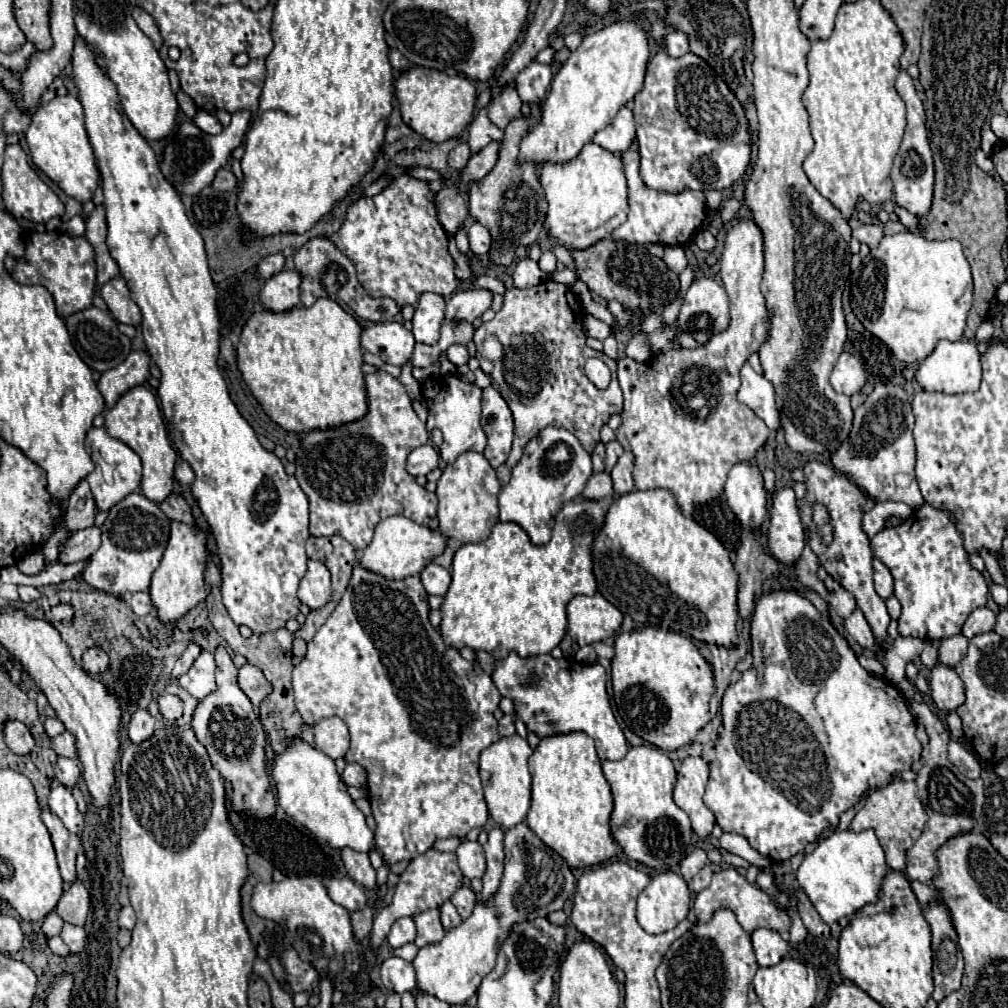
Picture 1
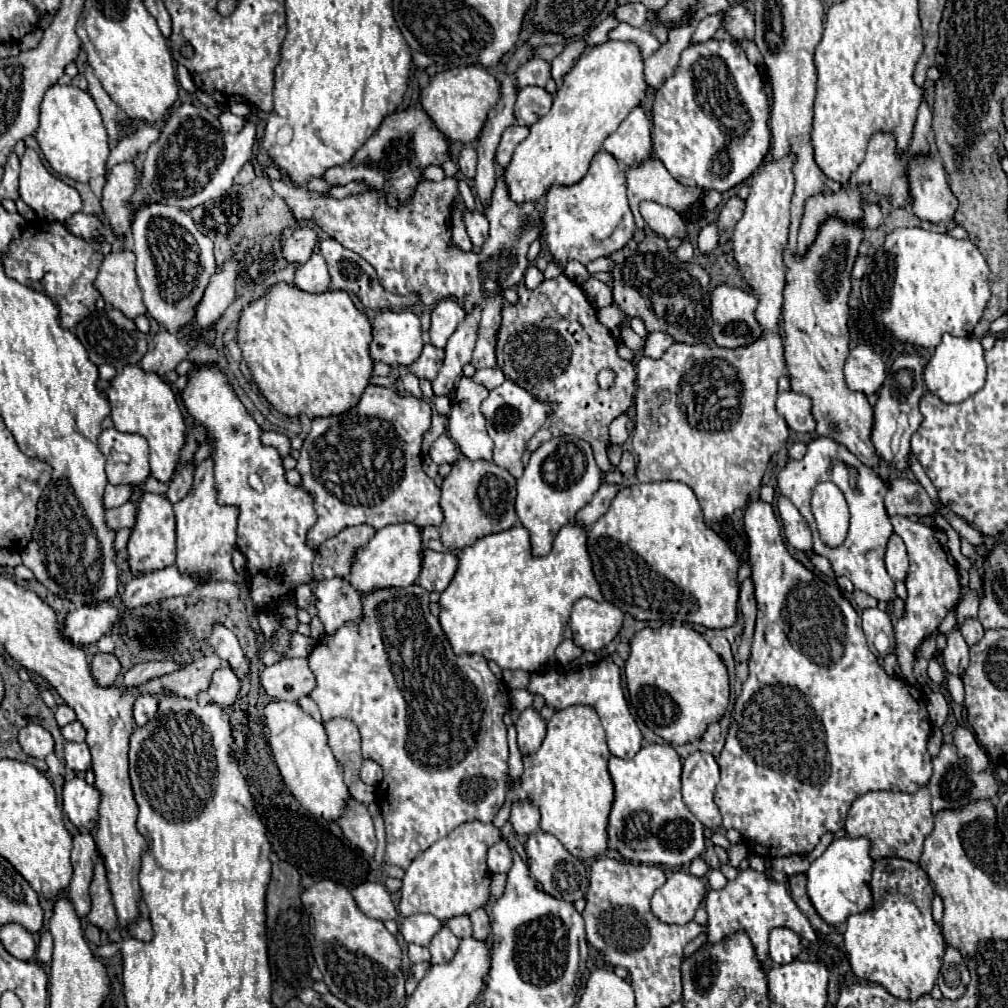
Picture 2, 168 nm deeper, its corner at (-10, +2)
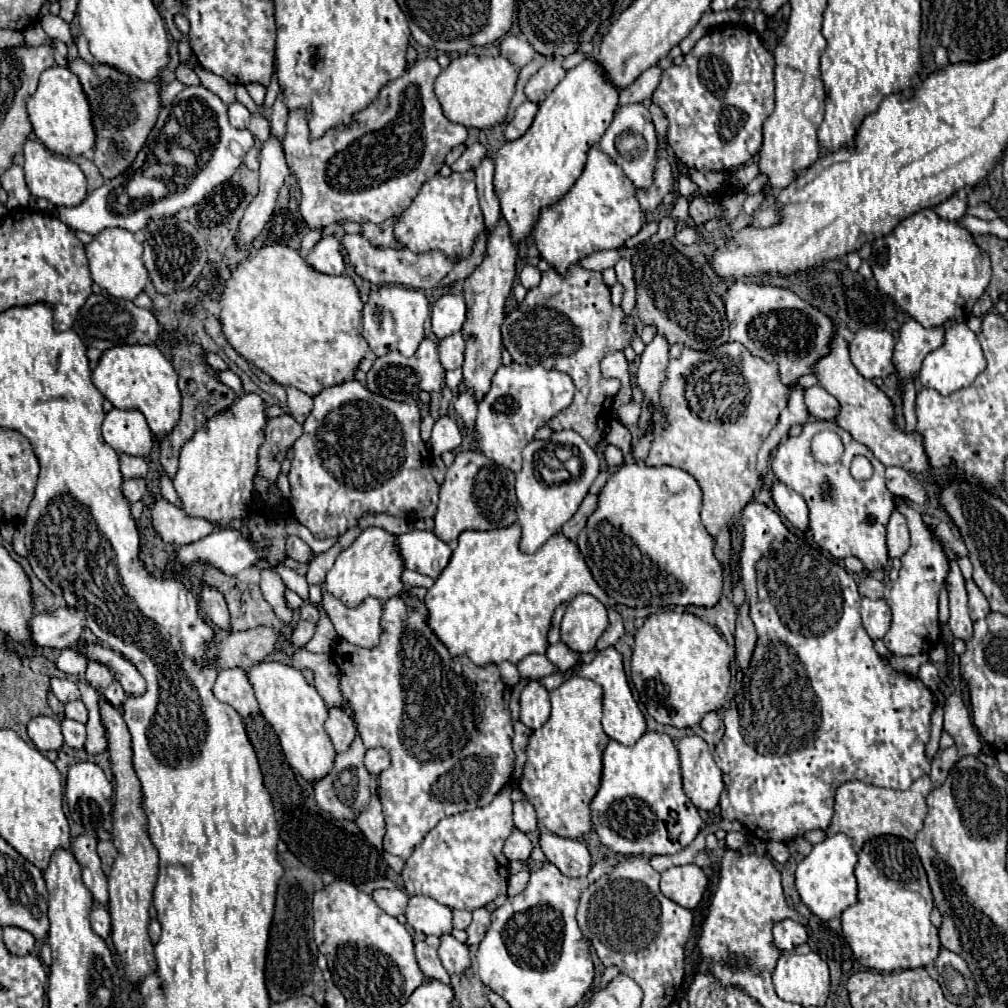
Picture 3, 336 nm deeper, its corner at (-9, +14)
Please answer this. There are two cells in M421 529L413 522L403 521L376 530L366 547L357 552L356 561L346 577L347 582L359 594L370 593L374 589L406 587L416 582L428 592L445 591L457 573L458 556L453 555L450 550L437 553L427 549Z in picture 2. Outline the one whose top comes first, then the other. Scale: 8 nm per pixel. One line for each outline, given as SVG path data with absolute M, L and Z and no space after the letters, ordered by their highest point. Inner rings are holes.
M413 522L392 523L376 530L363 550L359 550L356 561L346 580L359 594L370 593L370 590L406 587L413 585L419 578L423 564L423 548L426 548L421 536L422 527Z
M423 548L422 556L421 573L416 582L428 592L445 591L457 573L458 556L453 555L450 550L437 553L429 548Z

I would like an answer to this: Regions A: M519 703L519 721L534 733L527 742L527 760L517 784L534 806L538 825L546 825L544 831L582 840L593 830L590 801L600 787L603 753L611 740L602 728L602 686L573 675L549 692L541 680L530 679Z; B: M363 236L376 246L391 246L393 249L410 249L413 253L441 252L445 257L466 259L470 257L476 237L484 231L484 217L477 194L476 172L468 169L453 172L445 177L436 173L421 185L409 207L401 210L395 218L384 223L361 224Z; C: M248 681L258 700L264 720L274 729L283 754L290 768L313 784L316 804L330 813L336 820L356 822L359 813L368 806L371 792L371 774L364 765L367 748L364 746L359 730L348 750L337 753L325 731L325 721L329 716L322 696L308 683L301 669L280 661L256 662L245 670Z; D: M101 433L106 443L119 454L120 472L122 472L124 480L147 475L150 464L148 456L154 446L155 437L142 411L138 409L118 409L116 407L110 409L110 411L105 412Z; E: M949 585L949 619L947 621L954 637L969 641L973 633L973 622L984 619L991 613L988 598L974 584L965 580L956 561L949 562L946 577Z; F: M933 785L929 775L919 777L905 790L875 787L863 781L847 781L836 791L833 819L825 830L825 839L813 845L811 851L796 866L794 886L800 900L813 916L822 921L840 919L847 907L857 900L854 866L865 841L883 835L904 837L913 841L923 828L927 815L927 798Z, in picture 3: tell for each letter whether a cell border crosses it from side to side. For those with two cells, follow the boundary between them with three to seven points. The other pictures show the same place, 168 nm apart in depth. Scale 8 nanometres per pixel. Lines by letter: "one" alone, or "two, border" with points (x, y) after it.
A: two, border (549, 692), (549, 716), (539, 727), (533, 730)
B: two, border (395, 218), (392, 222), (392, 235), (403, 247)
C: two, border (337, 753), (332, 761), (331, 768), (313, 784)
D: two, border (118, 453), (134, 453), (147, 458)
E: two, border (966, 581), (968, 613), (973, 621)
F: two, border (825, 838), (836, 832), (843, 832), (851, 840), (852, 848), (856, 852)

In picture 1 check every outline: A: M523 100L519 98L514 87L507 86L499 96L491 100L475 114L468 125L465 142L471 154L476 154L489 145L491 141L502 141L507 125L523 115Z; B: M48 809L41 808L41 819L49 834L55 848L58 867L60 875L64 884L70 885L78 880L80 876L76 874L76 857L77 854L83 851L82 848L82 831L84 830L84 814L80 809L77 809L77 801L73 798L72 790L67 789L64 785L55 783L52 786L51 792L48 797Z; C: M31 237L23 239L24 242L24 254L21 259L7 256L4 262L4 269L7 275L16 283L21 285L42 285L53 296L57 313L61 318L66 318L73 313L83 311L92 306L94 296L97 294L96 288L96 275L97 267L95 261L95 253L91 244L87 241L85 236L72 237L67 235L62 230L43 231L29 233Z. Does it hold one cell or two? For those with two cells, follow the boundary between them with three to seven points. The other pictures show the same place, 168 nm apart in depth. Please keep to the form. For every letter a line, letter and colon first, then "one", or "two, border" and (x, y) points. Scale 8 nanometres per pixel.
A: two, border (490, 104), (487, 109), (487, 116), (503, 129)
B: two, border (47, 809), (69, 831), (80, 837)
C: one

